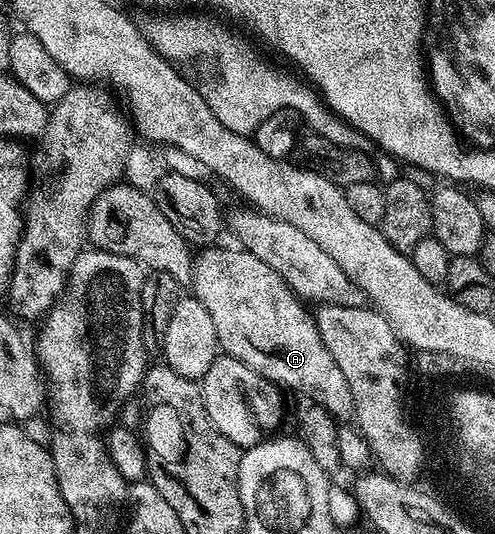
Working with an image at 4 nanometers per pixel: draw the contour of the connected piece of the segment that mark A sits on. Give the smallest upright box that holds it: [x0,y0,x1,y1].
[191,248,354,423]

